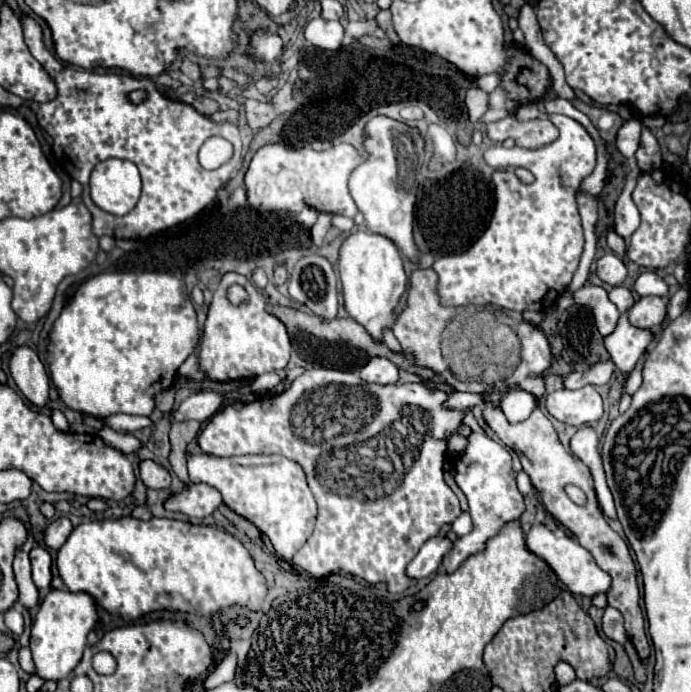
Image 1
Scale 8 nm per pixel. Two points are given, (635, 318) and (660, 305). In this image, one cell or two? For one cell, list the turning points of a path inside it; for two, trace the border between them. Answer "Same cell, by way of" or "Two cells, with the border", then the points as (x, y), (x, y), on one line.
Same cell, by way of (636, 316)

